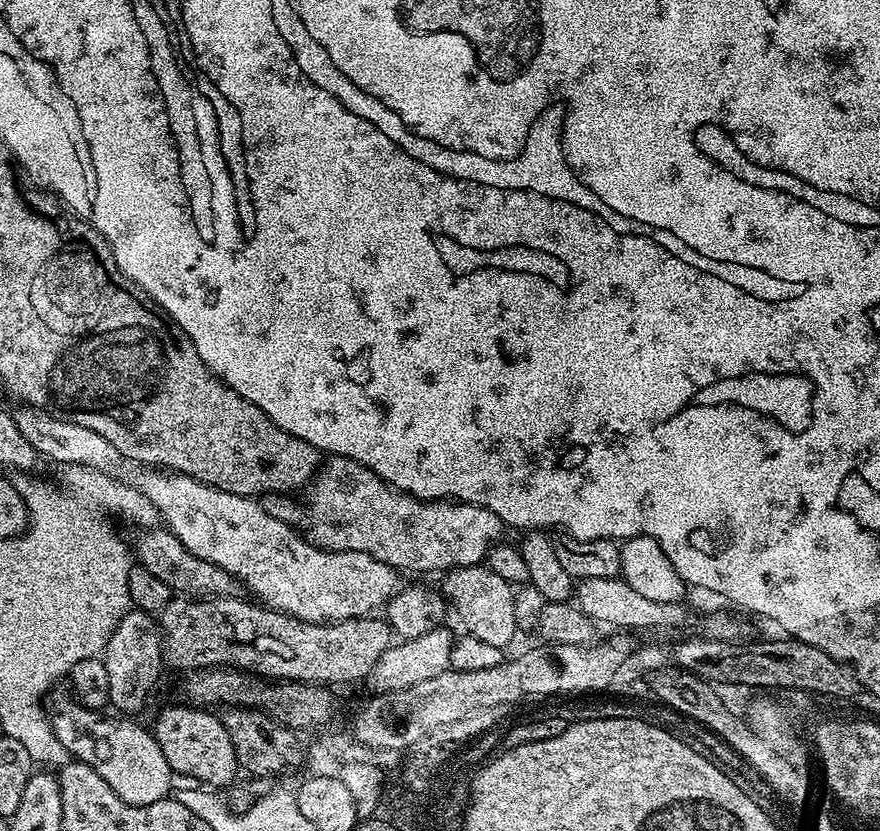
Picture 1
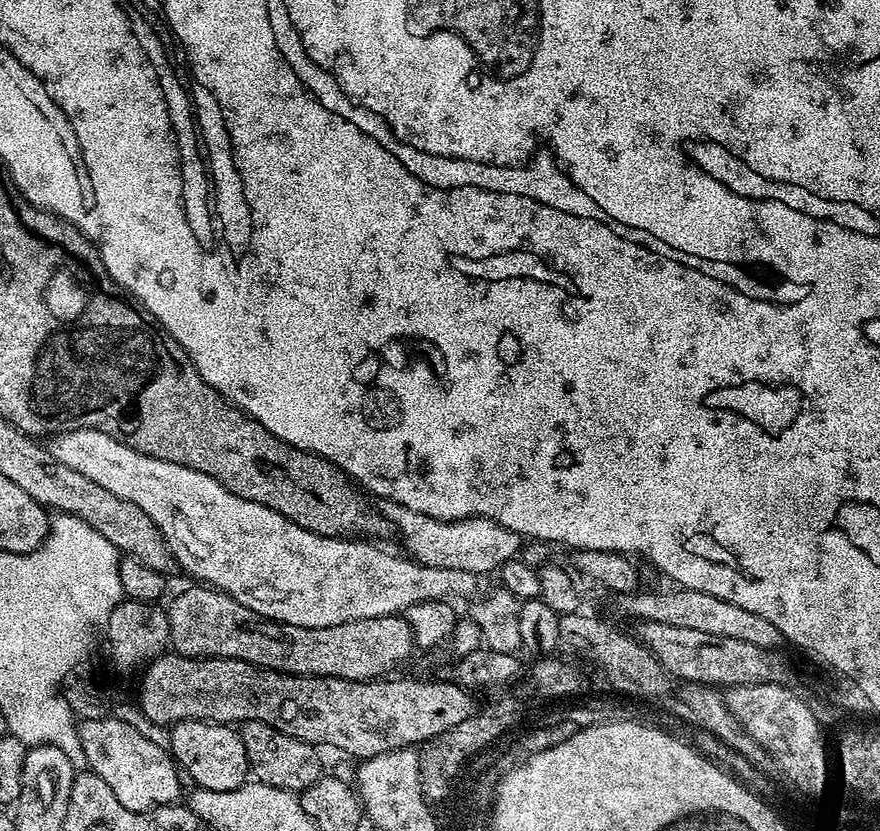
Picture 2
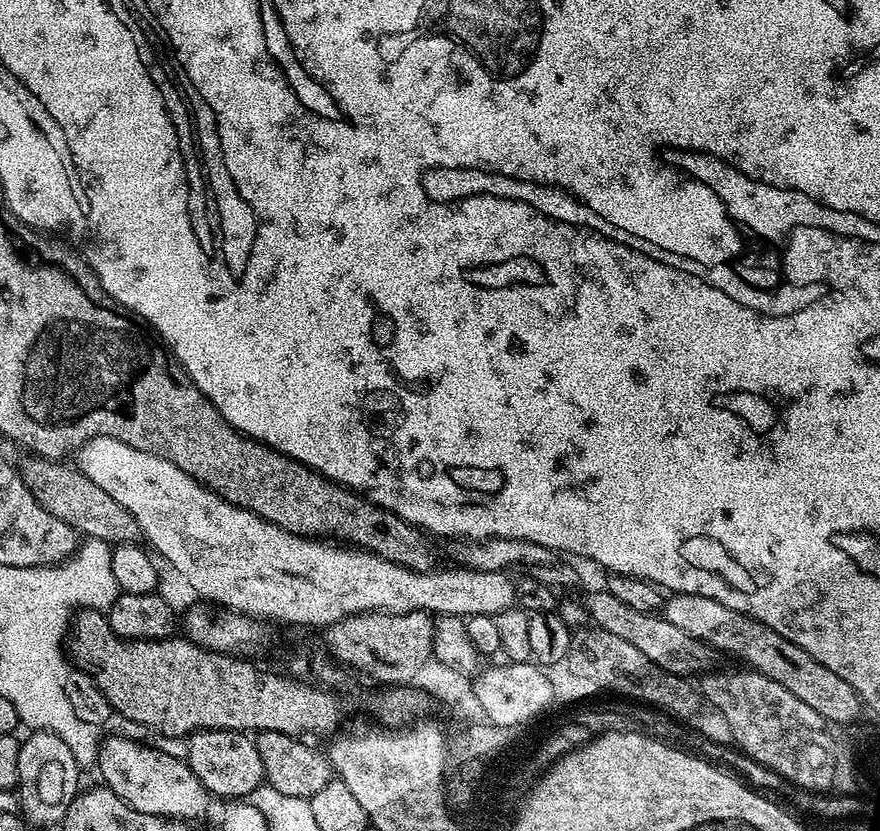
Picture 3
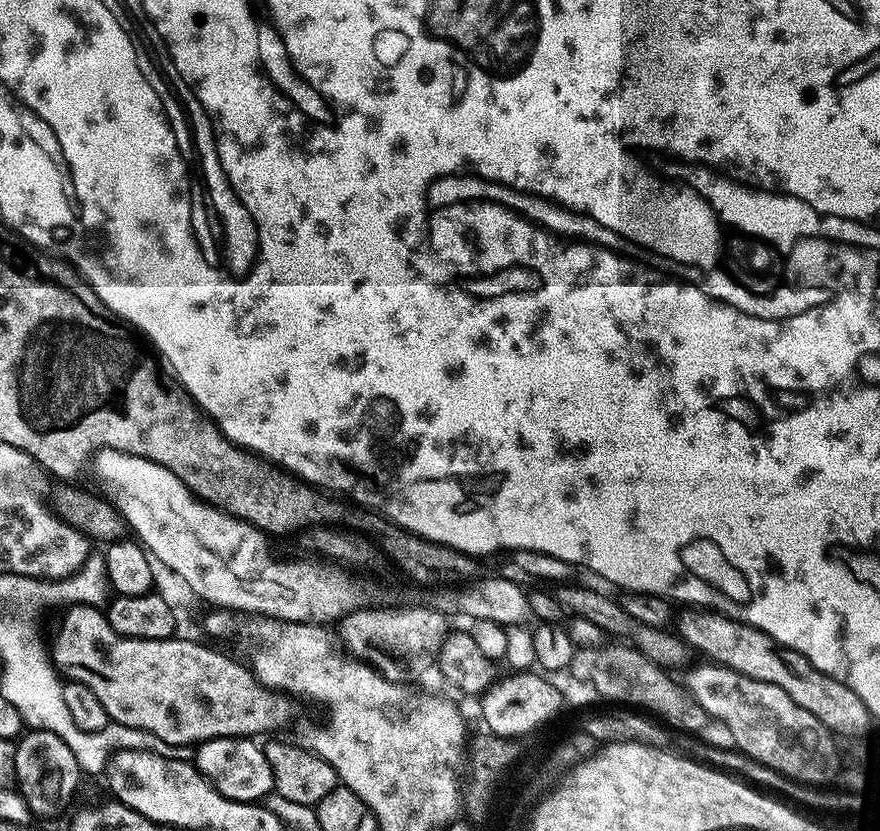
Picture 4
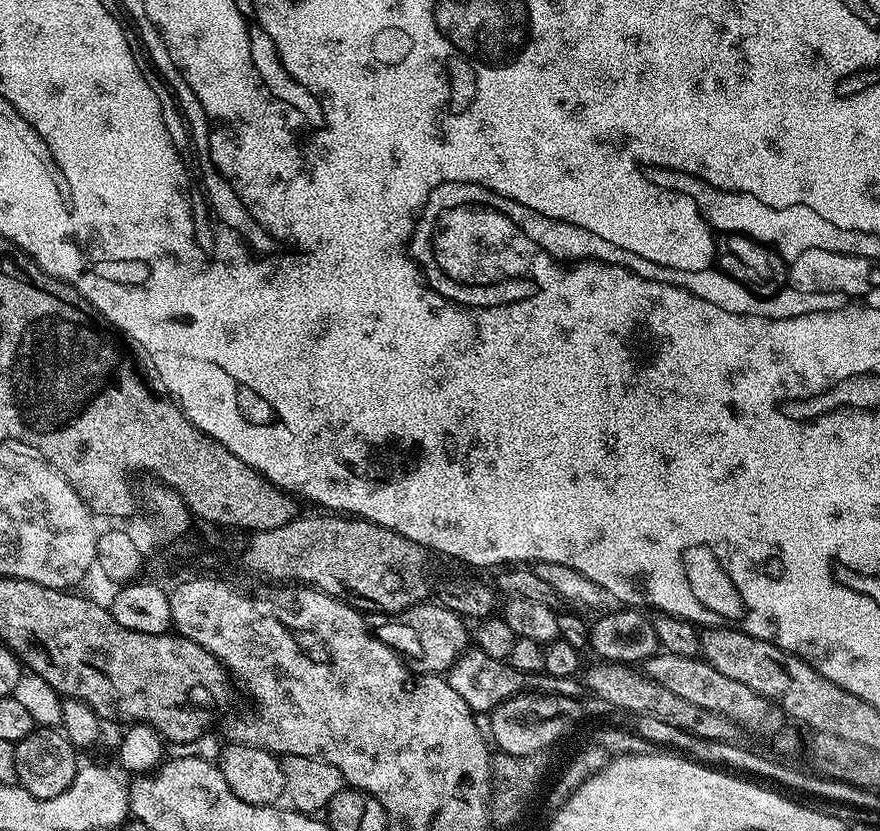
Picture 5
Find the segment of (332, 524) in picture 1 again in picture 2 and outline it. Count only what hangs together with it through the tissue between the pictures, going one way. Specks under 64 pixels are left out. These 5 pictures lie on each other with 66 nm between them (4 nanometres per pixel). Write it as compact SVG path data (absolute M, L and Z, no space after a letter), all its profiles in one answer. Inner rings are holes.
M396 506L391 510L390 519L398 533L398 540L400 536L404 543L403 551L419 564L436 566L442 570L496 574L504 564L521 555L521 536L485 516L471 516L465 520L439 520L409 508Z

